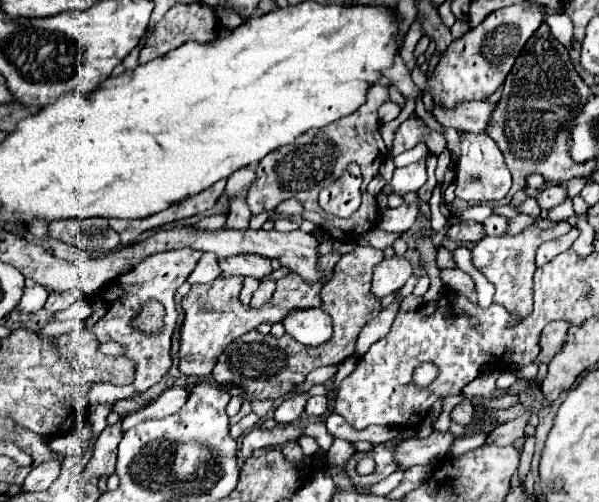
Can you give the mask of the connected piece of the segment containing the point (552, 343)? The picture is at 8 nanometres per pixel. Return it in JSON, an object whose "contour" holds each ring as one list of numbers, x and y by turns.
{"contour":[[563,320,553,321,543,329,543,333,541,333,541,353,539,353,539,359,545,365,549,365,549,361,553,359,553,355,559,353,561,347,565,345,567,329,569,329,569,323]]}

